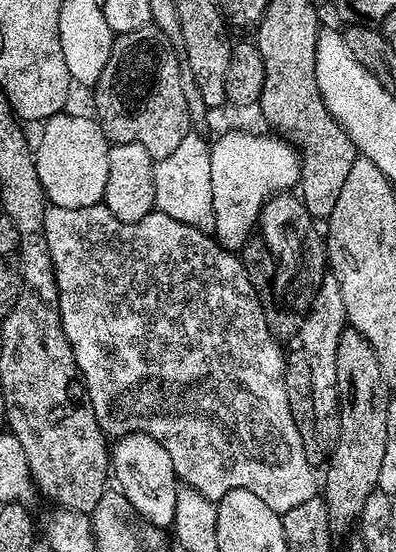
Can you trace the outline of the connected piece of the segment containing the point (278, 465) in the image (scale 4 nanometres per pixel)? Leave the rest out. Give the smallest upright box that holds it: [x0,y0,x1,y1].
[45,203,319,513]

